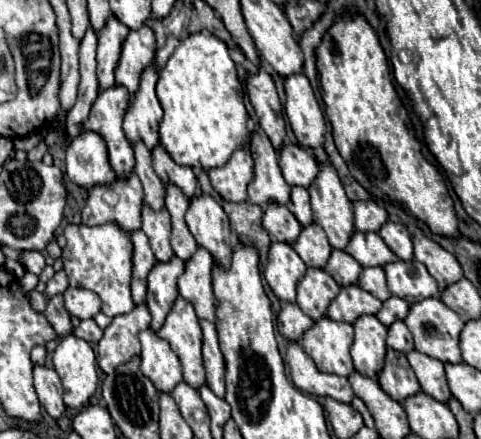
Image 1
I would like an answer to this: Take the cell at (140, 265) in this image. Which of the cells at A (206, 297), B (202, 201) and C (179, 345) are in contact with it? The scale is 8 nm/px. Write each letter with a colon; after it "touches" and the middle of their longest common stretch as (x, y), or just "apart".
A: apart
B: apart
C: apart

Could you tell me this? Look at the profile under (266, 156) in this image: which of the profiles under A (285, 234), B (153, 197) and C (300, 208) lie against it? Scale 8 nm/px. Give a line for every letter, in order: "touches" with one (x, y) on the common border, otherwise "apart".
A: touches (275, 203)
B: apart
C: touches (290, 196)

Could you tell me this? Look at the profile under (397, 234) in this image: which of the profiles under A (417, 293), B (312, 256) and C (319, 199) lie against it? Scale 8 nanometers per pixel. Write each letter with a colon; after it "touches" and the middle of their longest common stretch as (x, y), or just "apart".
A: touches (405, 260)
B: apart
C: apart

